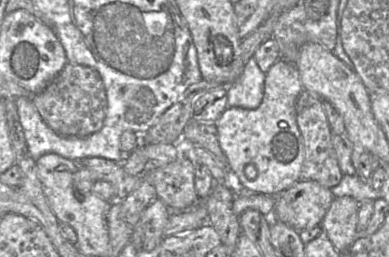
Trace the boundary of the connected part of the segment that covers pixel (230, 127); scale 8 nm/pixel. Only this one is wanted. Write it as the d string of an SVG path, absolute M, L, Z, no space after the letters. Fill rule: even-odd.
M283 59L276 61L265 74L264 95L259 107L256 109L227 107L215 121L215 125L219 145L228 162L228 170L236 174L240 187L247 189L248 192L276 196L300 180L304 148L297 124L296 101L304 89L296 66ZM248 164L256 168L257 175L254 179L248 179L244 174L244 169Z

